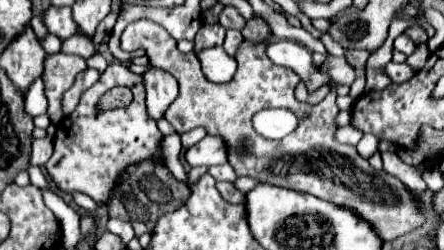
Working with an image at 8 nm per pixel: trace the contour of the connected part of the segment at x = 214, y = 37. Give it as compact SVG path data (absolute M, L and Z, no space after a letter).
M217 23L217 25L203 25L195 37L195 51L205 49L205 47L213 47L213 45L223 45L225 39L225 29Z

